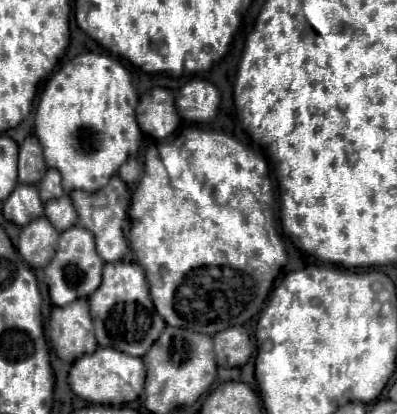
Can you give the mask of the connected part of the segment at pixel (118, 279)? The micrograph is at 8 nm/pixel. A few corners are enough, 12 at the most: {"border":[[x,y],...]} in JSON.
{"border":[[106,263],[88,297],[100,347],[142,357],[166,327],[144,269]]}

